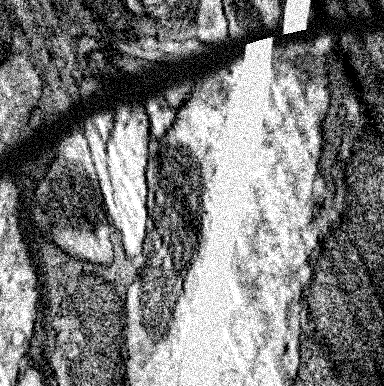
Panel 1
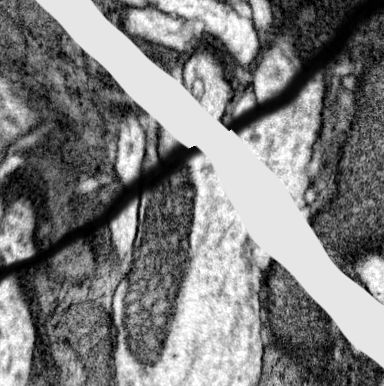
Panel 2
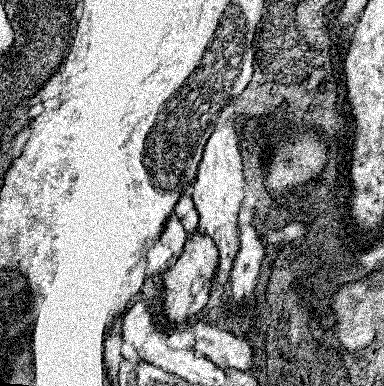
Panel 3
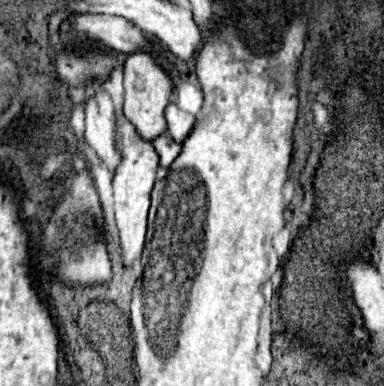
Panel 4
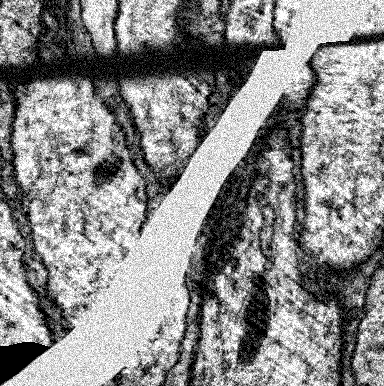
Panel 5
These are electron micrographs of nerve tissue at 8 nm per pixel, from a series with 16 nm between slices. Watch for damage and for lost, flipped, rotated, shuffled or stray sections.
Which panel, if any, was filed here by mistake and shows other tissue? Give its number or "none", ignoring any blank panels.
5

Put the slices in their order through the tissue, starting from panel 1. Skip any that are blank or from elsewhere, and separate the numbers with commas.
1, 4, 2, 3

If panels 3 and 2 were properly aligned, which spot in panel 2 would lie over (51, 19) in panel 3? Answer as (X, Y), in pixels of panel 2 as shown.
(293, 323)

